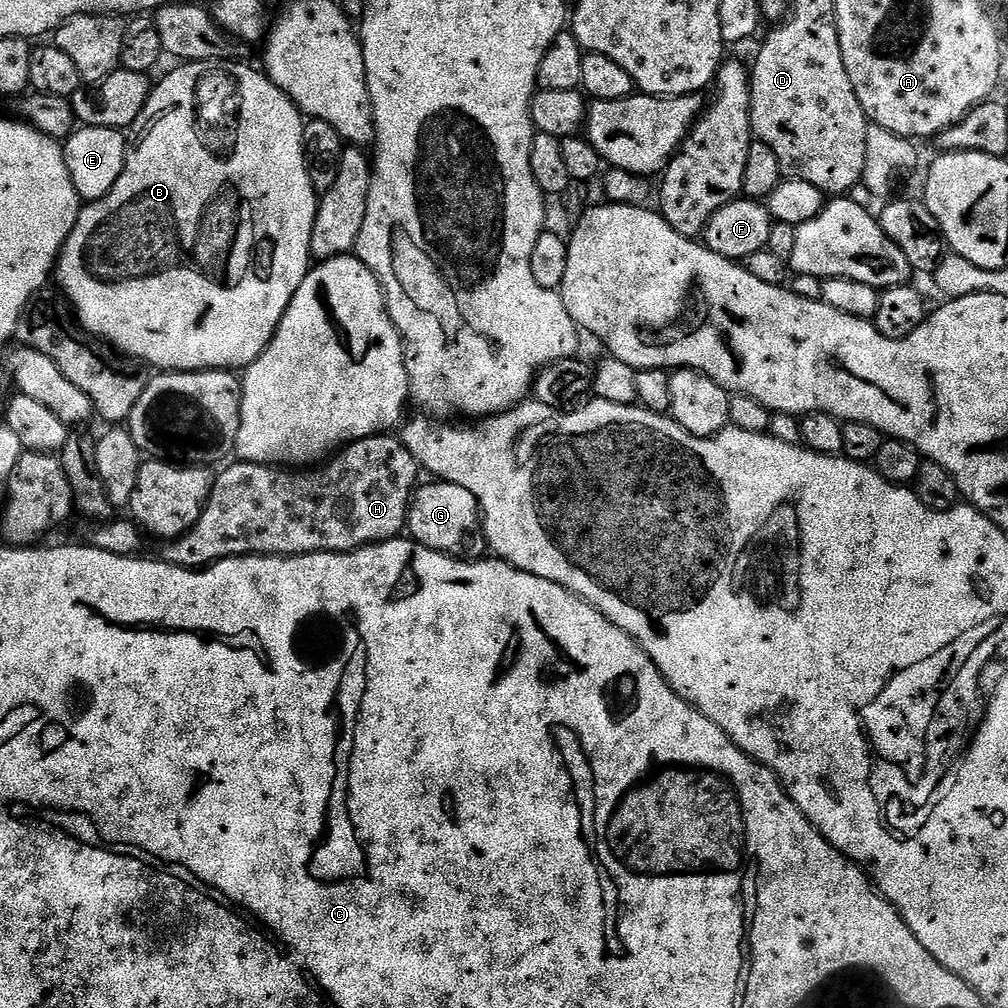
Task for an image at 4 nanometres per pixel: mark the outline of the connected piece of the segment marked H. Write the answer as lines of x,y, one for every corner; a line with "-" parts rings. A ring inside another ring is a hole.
381,434
379,436
371,436
370,438
362,438
361,440
356,440
354,443
347,445
339,451
335,453
325,463
323,466
325,468
317,467
315,470
317,472
312,472
309,476
299,476
299,471
296,470
285,470
283,467
280,466
269,466
267,464
245,464
243,462
235,462
236,464
229,463
227,467
228,469
225,470
224,473
217,475
215,477
214,483
212,485
212,493
210,494
210,498
208,499
208,504
204,508
204,513
200,516
200,521
196,523
191,530
189,530
187,536
180,537
179,540
175,542
168,542
163,545
164,553
162,553
162,559
165,564
173,564
175,568
191,568
193,570
203,570
213,564
217,564
220,560
228,560
232,556
305,556
306,554
310,554
311,552
352,552
356,548
364,548
368,544
381,544
383,540
395,540
397,537
401,535
405,531
407,522
408,522
408,506
412,502
412,493
416,491
418,487
418,479
416,480
416,475
421,475
422,469
419,464
417,464
416,459
410,454
410,450
406,450
406,446
404,445
403,439
397,438
395,440
395,435
392,434

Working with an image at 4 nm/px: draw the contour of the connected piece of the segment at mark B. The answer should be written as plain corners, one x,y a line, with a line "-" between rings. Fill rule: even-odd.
187,62
176,66
176,69
165,78
161,84
157,83
152,90
152,97
148,99
148,104
142,110
142,114
132,123
130,129
130,147
127,149
127,156
124,162
124,169
108,194
102,199
92,203
85,203
81,207
76,225
71,234
68,235
68,241
64,243
64,248
58,257
58,276
60,272
60,288
64,291
66,299
72,303
72,308
76,311
76,316
80,319
80,324
95,339
100,342
107,342
117,353
125,352
128,356
133,356
136,360
145,360
152,370
163,370
167,372
207,372
209,370
244,370
249,364
253,364
260,355
268,349
268,343
272,340
272,335
276,332
276,327
282,322
298,286
308,277
310,261
313,259
310,238
314,230
316,221
316,210
318,207
318,193
314,185
310,182
308,173
308,158
304,150
304,126
305,117
302,115
295,102
290,99
274,82
269,80
263,71
255,72
252,68
247,68
244,64
237,62
209,62
207,64
190,64

